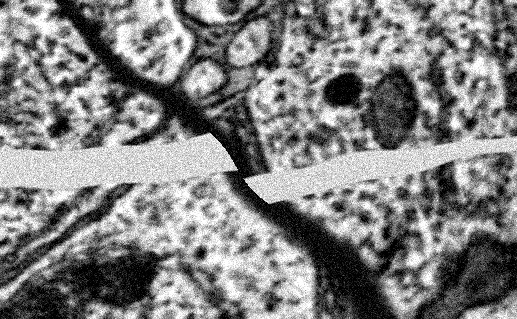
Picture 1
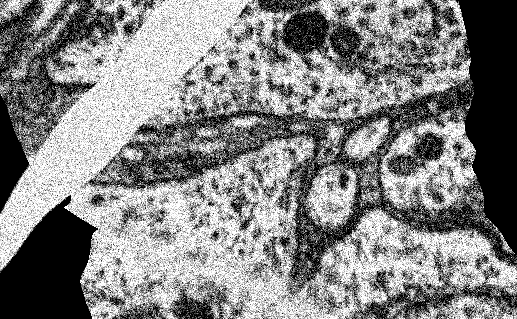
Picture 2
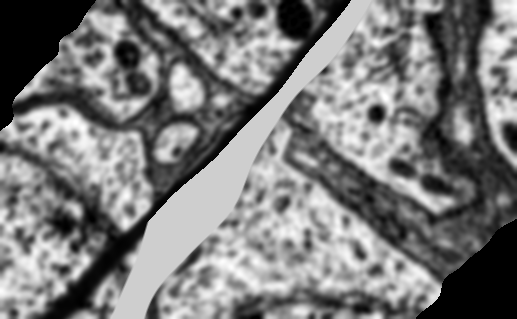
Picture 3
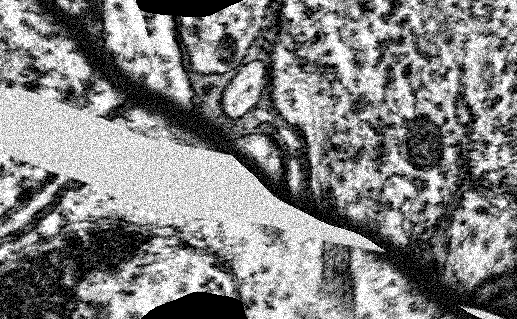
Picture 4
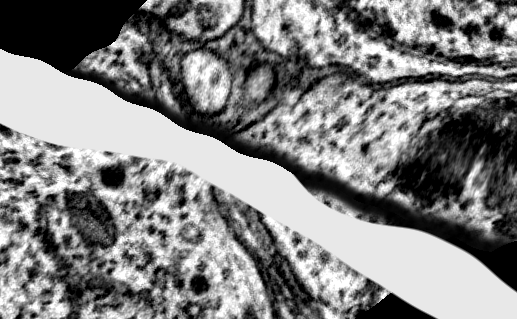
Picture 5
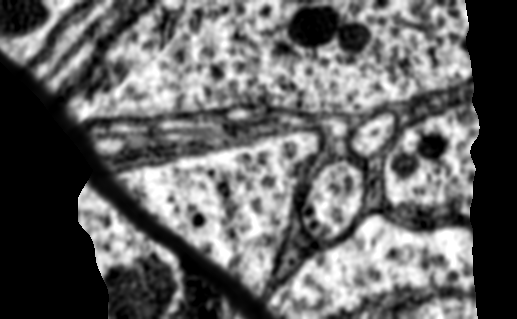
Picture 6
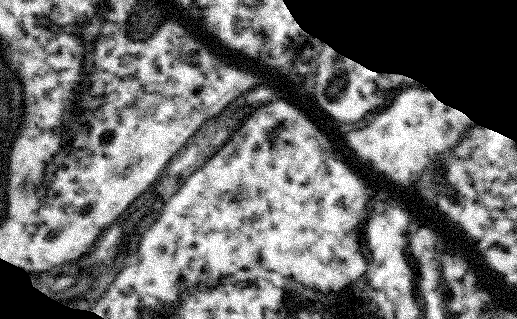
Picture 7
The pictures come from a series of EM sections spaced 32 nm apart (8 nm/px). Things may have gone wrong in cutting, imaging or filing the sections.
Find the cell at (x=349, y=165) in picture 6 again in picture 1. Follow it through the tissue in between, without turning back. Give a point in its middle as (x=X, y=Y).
(x=204, y=78)

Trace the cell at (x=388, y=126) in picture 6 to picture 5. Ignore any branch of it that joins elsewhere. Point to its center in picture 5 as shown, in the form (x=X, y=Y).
(x=204, y=83)

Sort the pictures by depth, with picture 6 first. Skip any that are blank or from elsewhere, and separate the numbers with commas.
6, 2, 3, 1, 5, 7, 4

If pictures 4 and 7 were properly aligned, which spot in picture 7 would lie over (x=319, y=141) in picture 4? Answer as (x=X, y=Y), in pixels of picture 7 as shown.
(x=235, y=82)

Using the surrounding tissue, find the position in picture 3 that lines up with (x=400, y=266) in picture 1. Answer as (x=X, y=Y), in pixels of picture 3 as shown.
(x=407, y=58)

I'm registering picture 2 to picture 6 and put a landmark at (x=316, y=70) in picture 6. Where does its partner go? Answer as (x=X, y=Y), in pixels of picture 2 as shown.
(x=313, y=75)

